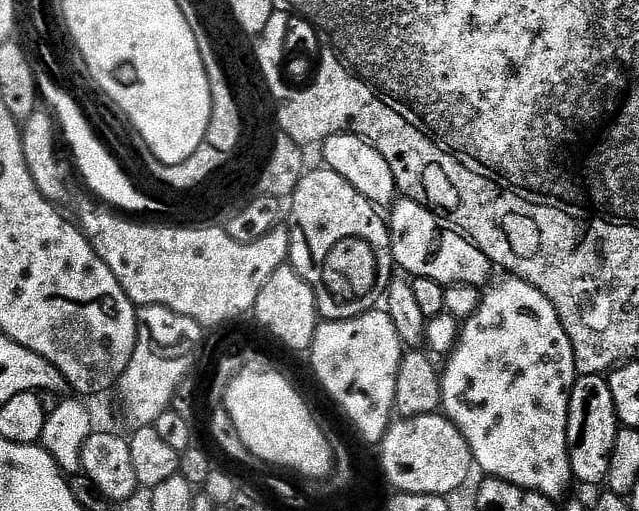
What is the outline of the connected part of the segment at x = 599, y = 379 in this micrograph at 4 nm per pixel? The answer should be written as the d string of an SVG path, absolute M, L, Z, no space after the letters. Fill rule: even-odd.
M580 374L572 390L572 413L568 423L568 445L572 455L572 472L577 483L596 486L605 481L614 452L614 440L622 428L616 414L611 381L604 374Z

